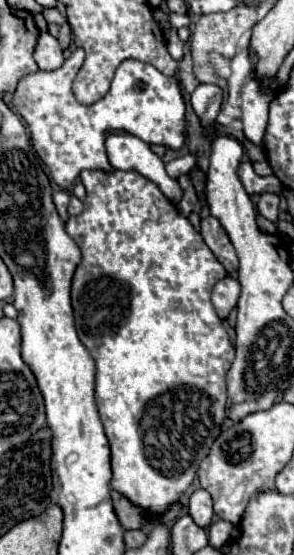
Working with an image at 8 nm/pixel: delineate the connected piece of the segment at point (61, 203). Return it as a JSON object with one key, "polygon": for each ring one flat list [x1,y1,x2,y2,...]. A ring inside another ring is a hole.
{"polygon":[[57,191,57,193,53,193,53,203,55,203,55,207,57,207,57,211,59,211,59,215,61,215,61,219,63,221,67,221,67,205,69,205,69,199,71,199,71,195,67,193,67,191]]}

